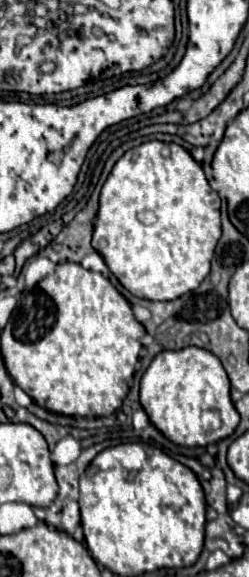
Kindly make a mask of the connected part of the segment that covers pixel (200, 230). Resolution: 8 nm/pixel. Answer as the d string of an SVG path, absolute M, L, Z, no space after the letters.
M146 141L126 151L108 175L100 193L92 245L132 295L150 301L172 301L194 291L210 273L210 261L220 235L220 195L210 187L204 169L176 143Z

